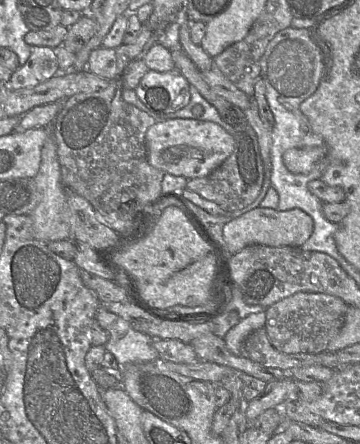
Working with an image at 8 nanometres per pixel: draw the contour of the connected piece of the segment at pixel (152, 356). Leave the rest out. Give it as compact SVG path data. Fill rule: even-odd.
M103 304L98 308L95 320L108 333L108 341L104 345L106 351L110 352L115 357L121 367L159 359L159 353L153 345L153 338L133 329L130 323L107 310Z

